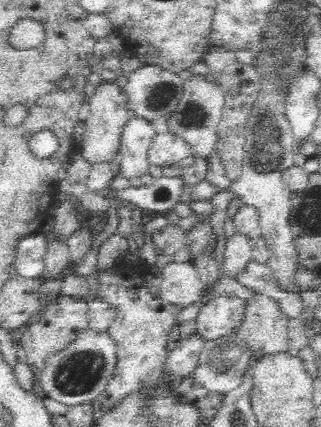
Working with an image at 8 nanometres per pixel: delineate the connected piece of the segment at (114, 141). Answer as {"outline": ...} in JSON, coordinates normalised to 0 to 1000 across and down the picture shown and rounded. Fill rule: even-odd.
{"outline":[[[318,192],[271,237],[277,265],[262,283],[268,304],[246,342],[246,363],[283,389],[343,386],[371,365],[383,300],[408,269],[396,222],[358,194]]]}

